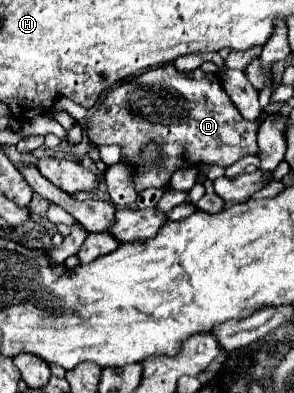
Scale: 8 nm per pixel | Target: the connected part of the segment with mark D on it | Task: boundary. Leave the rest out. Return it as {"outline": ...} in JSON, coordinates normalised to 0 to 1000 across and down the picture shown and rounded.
{"outline":[[[588,163],[500,178],[371,229],[296,310],[310,361],[412,366],[418,402],[466,417],[480,412],[473,382],[507,356],[534,356],[554,372],[561,412],[548,422],[480,417],[480,438],[459,453],[466,489],[493,478],[554,478],[582,443],[616,427],[616,402],[643,422],[690,412],[772,427],[827,397],[874,392],[874,326],[881,305],[854,310],[820,295],[731,188],[697,188],[677,173],[609,183]]]}

